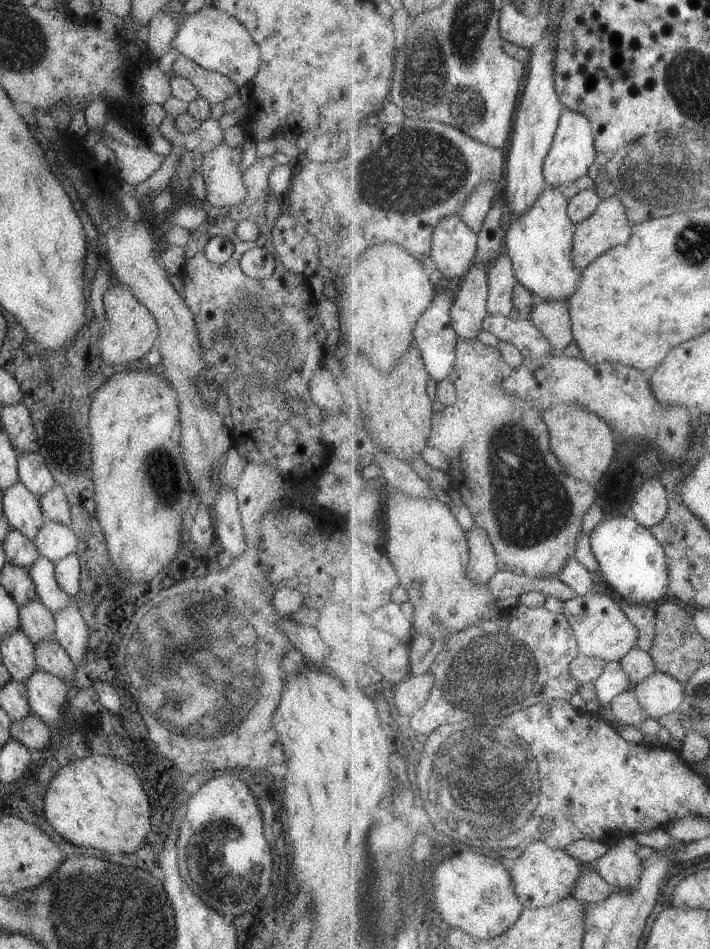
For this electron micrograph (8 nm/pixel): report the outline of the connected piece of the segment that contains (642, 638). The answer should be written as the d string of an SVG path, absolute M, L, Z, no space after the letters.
M624 603L622 609L638 626L640 635L636 646L650 652L656 641L657 612L655 607L642 603L637 603L636 606Z

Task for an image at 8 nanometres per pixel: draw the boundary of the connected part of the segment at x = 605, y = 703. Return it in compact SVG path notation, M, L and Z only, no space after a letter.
M608 661L606 670L593 682L599 698L600 713L609 715L611 701L622 692L632 689L632 682L619 661Z

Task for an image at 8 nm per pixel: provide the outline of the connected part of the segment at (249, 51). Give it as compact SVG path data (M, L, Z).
M206 3L191 15L181 15L175 38L172 40L172 48L177 50L177 54L190 58L201 68L225 75L238 87L249 84L257 74L259 52L249 33L238 20L229 17L213 4Z

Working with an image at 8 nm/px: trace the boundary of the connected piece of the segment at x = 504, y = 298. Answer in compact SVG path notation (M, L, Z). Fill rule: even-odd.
M499 255L488 268L488 312L508 317L514 309L514 288L519 284L509 255Z

